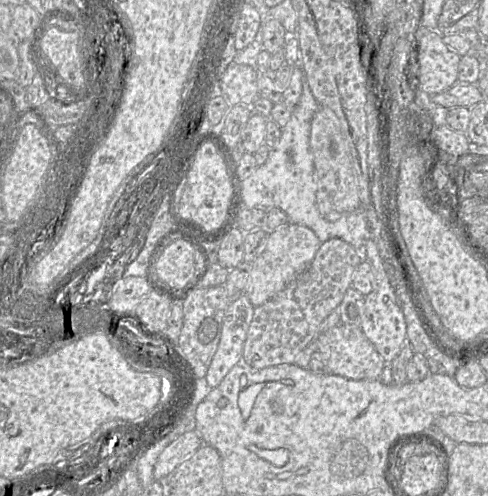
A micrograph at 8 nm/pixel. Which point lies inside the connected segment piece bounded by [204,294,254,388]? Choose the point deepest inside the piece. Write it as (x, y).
(238, 316)

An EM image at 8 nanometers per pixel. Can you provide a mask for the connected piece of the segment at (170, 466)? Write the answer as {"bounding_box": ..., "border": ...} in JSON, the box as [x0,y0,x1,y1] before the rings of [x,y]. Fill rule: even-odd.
{"bounding_box":[153,431,202,480],"border":[[[196,431],[183,433],[171,442],[159,455],[153,469],[153,479],[167,480],[174,470],[202,445]]]}

